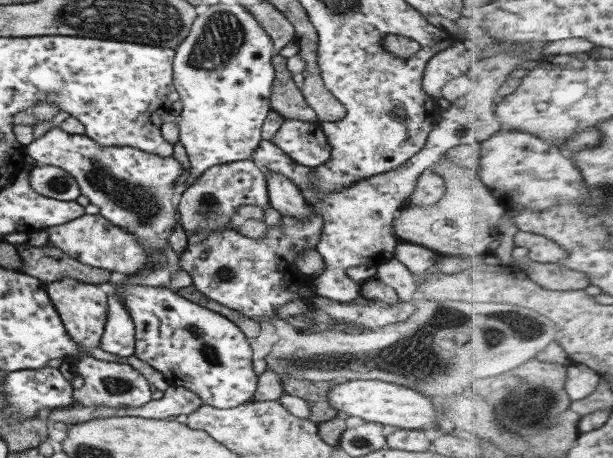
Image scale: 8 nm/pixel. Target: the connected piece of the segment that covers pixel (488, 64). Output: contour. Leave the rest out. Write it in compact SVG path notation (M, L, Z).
M514 45L514 49L510 49L508 53L481 60L478 66L476 63L470 63L464 75L470 77L472 82L475 82L478 77L485 90L473 91L444 106L437 122L432 124L424 146L402 165L368 179L352 181L352 185L332 193L322 193L316 189L314 168L294 163L284 151L280 151L280 147L274 146L271 141L261 139L259 145L252 151L250 160L292 180L292 183L298 186L304 201L308 205L316 206L316 210L320 212L321 233L315 250L318 251L321 259L324 259L325 266L323 273L314 280L318 295L333 302L356 301L360 296L360 284L346 276L346 267L361 265L378 267L394 258L395 247L399 240L393 233L392 220L399 207L402 207L402 202L406 201L412 193L416 178L427 170L431 170L434 163L451 147L460 144L481 145L502 130L502 124L496 115L498 98L491 92L508 81L510 73L527 61L525 57L526 55L522 55L522 49Z

